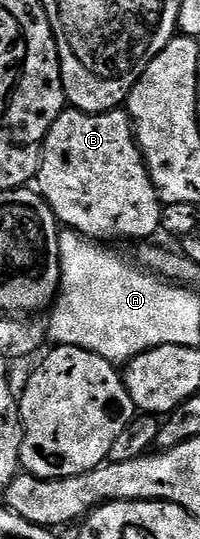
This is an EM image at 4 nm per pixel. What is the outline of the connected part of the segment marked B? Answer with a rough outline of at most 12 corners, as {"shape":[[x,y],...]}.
{"shape":[[65,109],[35,182],[89,241],[160,231],[127,110]]}

